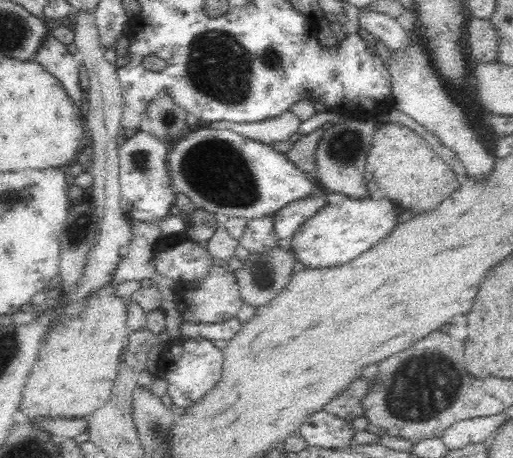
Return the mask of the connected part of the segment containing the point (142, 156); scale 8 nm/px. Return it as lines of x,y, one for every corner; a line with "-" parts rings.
137,130
130,132
123,145
118,147
120,161
120,195
129,201
133,221
143,223
158,223
170,215
169,209
175,203
178,193
171,186
170,172
168,169
167,142
156,138
155,135
146,134

